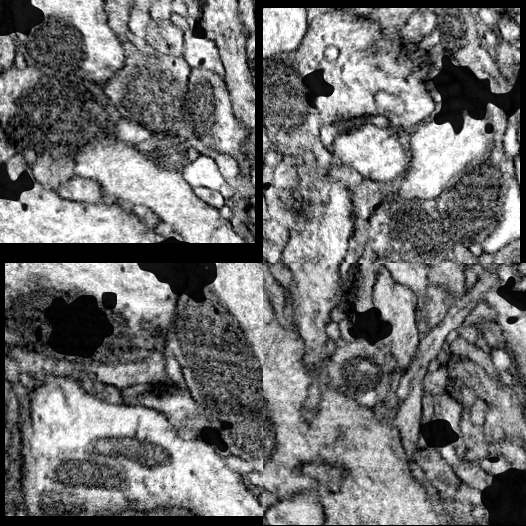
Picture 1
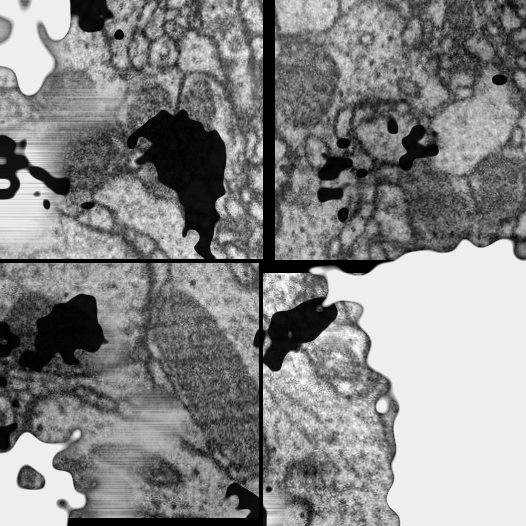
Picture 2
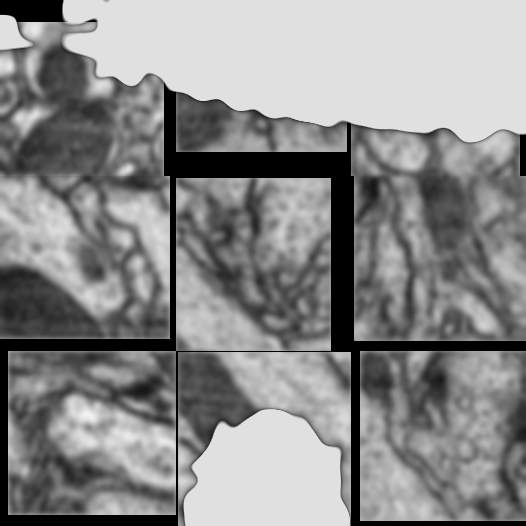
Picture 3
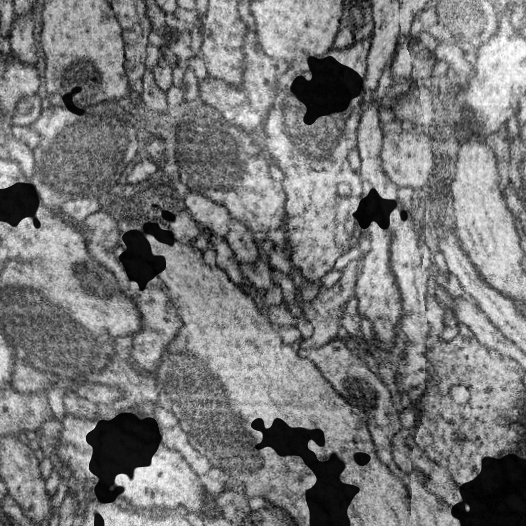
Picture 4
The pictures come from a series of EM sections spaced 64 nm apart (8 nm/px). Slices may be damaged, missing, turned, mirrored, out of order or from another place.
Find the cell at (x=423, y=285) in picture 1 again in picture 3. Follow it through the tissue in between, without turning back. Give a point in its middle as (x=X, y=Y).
(x=449, y=296)

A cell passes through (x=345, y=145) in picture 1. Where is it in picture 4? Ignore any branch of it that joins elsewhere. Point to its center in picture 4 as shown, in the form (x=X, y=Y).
(x=405, y=160)

